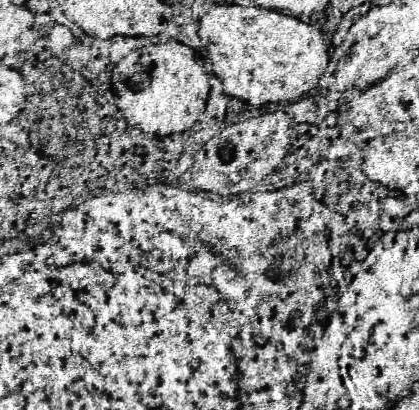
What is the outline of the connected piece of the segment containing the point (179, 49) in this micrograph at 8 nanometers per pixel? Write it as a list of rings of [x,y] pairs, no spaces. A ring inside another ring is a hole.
[[[179,40],[155,42],[131,50],[115,64],[111,84],[119,114],[147,134],[171,134],[193,126],[203,118],[211,92],[209,76],[197,52]]]

